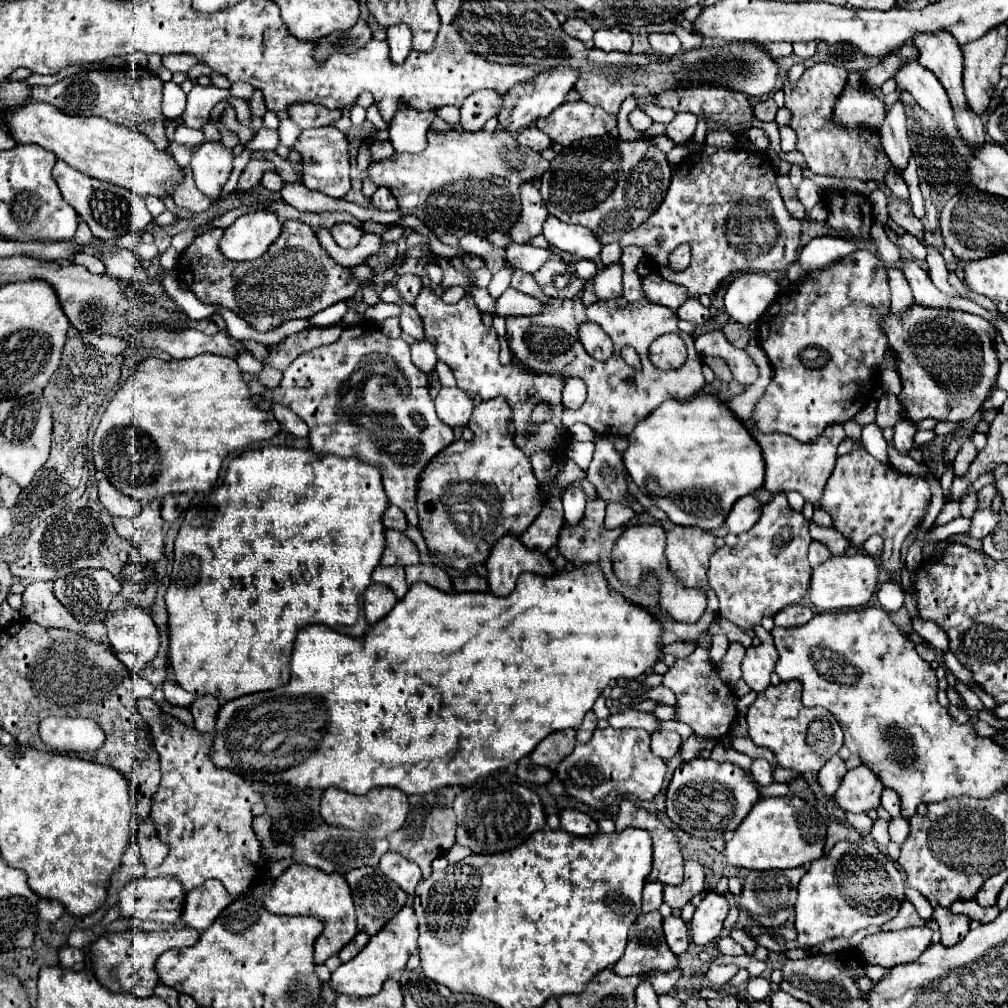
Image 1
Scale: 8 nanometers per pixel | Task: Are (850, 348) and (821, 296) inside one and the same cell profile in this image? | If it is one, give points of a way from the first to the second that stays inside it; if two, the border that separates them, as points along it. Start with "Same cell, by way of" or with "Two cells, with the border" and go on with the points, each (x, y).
Same cell, by way of (829, 327)

